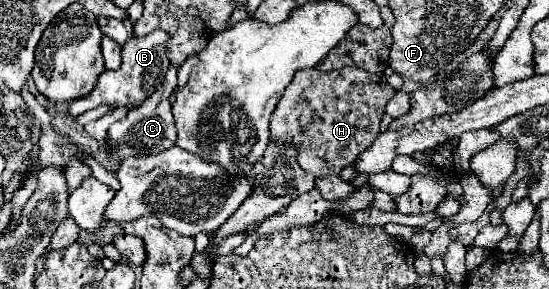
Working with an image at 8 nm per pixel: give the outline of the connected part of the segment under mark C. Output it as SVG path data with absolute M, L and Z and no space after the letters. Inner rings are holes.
M169 67L161 87L157 87L157 91L143 105L139 105L137 109L131 109L125 119L121 119L109 127L107 141L103 141L103 143L105 143L105 151L109 153L111 163L121 163L127 157L135 157L135 155L161 153L175 145L177 127L175 127L171 103L169 103L169 95L173 93L175 85L177 85L177 67Z

